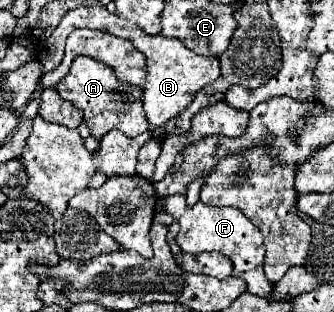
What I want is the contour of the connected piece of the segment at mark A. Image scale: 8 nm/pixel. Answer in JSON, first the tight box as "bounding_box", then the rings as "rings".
{"bounding_box":[55,55,149,137],"rings":[[[79,55],[73,61],[67,77],[63,77],[55,89],[61,95],[61,99],[67,99],[83,109],[85,121],[91,127],[93,137],[103,137],[111,129],[121,129],[125,135],[135,137],[149,129],[149,123],[143,113],[143,105],[141,105],[143,91],[139,87],[131,87],[123,83],[123,93],[121,93],[121,83],[117,81],[115,73],[107,65],[91,57]]]}

